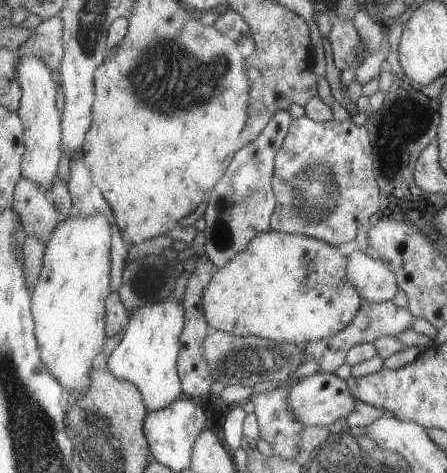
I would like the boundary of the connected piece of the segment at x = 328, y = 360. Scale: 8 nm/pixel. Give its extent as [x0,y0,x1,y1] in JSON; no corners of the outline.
[304,297,415,374]

